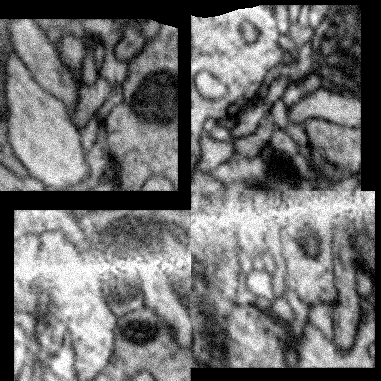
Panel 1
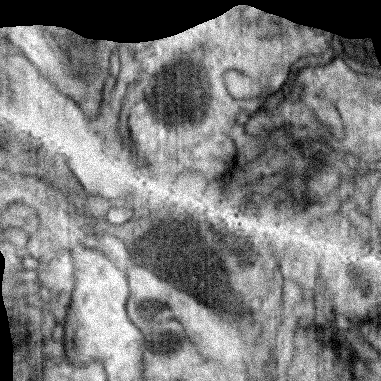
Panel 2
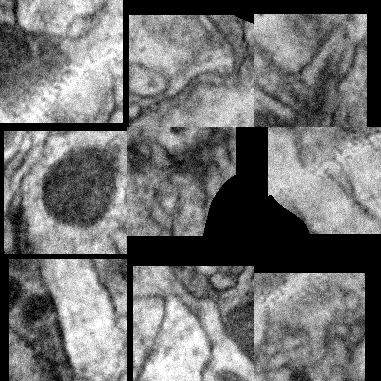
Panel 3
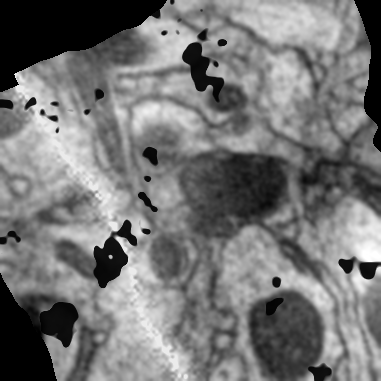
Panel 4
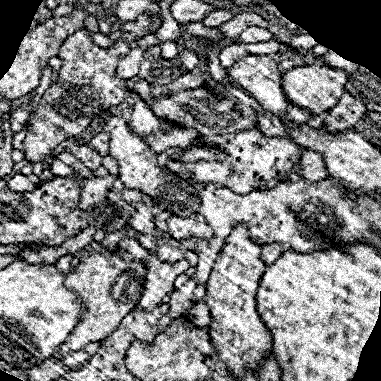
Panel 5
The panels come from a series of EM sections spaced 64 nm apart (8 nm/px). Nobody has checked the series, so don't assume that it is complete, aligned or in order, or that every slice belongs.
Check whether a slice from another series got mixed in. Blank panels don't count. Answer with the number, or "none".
5

